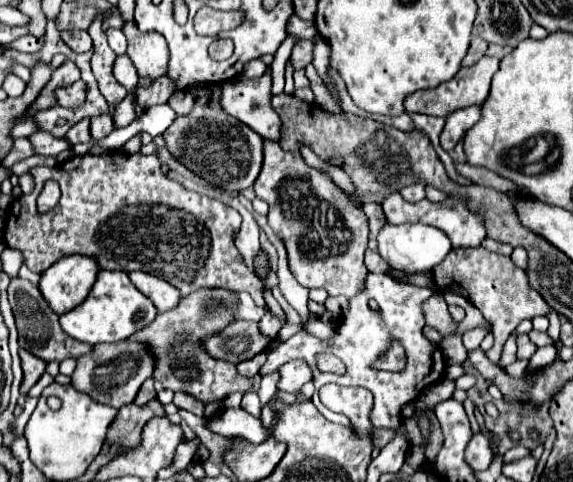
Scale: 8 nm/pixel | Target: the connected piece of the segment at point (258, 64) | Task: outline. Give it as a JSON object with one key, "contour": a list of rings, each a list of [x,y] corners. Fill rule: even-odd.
{"contour":[[[255,59],[249,61],[249,64],[247,64],[245,70],[243,70],[243,74],[245,74],[247,78],[257,78],[263,76],[266,69],[267,66],[260,59]]]}

